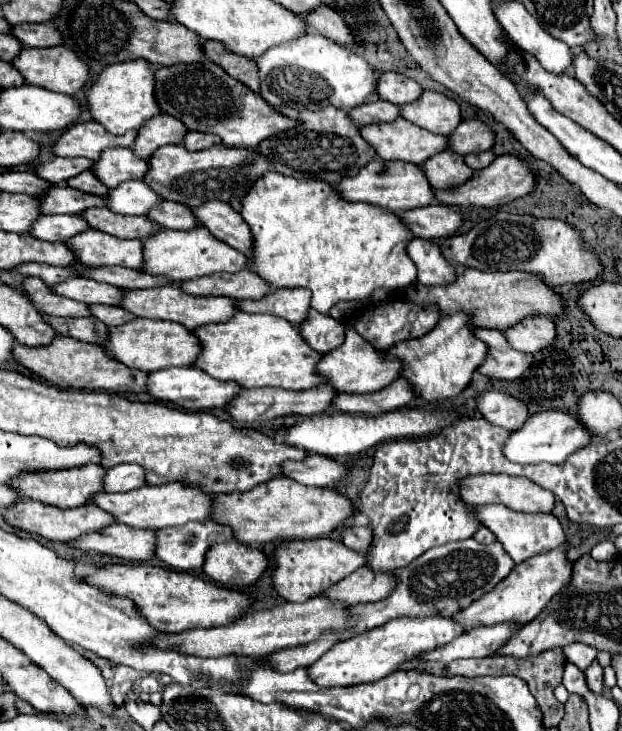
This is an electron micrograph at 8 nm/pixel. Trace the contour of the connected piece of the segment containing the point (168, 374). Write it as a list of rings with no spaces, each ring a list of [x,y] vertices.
[[[181,366],[181,368],[165,368],[161,372],[151,372],[147,392],[161,400],[161,402],[173,402],[185,410],[209,410],[209,408],[223,408],[233,400],[235,392],[241,392],[243,388],[237,388],[237,384],[221,384],[221,380],[213,380],[207,372],[201,372],[193,366]]]

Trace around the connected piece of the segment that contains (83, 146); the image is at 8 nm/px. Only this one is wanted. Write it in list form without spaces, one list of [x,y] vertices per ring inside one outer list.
[[[77,122],[57,140],[53,152],[57,156],[85,156],[89,160],[101,158],[101,152],[105,148],[113,146],[133,146],[137,140],[137,132],[125,132],[123,136],[113,136],[111,132],[105,132],[101,124],[97,122]]]

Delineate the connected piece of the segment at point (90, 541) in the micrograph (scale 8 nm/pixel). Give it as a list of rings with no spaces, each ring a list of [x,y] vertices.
[[[113,524],[101,532],[91,532],[73,540],[71,546],[91,554],[147,562],[153,558],[153,544],[157,544],[155,534],[157,530],[151,528],[125,528],[125,524]]]

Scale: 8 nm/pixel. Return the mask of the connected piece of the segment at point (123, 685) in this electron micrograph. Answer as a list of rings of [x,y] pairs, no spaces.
[[[123,665],[117,666],[113,678],[113,685],[115,686],[112,686],[112,689],[114,691],[110,692],[115,705],[119,706],[119,708],[123,707],[125,696],[127,692],[130,691],[135,681],[139,678],[145,678],[147,676],[155,676],[156,680],[158,680],[160,684],[160,688],[162,689],[161,691],[164,690],[165,686],[160,682],[161,674],[138,671],[131,667]]]

